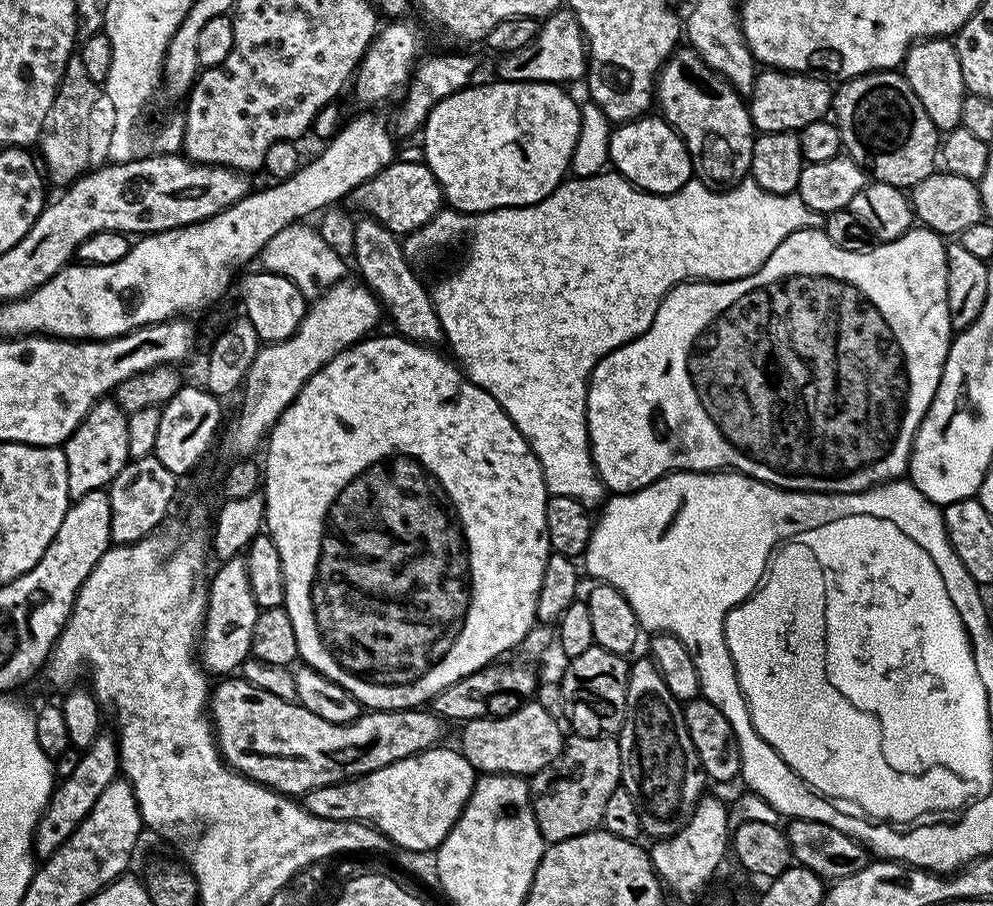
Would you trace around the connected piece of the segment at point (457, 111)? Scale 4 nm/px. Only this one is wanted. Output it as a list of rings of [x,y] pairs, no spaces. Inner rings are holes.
[[[493,79],[493,84],[473,83],[471,86],[462,89],[460,92],[450,94],[442,98],[430,110],[428,120],[424,123],[422,137],[424,136],[423,163],[438,178],[440,189],[444,192],[444,199],[455,211],[465,214],[477,212],[489,212],[499,208],[525,208],[531,204],[542,202],[553,190],[569,175],[572,155],[574,154],[574,142],[578,142],[578,130],[580,129],[580,104],[572,101],[567,96],[565,89],[558,84],[537,84],[526,80],[501,80]]]

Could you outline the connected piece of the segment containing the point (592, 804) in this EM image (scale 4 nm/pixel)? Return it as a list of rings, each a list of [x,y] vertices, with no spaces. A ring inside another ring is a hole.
[[[569,735],[563,752],[554,763],[544,768],[543,775],[560,776],[556,781],[546,781],[544,793],[534,800],[536,825],[545,841],[565,840],[599,829],[606,798],[610,798],[614,789],[621,787],[619,739],[612,736]]]

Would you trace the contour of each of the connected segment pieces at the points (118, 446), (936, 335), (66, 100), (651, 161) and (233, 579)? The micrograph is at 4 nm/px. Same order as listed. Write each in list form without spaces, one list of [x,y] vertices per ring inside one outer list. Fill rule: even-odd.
[[[105,398],[88,411],[86,418],[70,434],[70,438],[65,440],[63,445],[64,457],[66,458],[66,470],[68,471],[68,494],[72,500],[82,498],[82,494],[90,494],[99,488],[107,489],[112,483],[112,479],[122,470],[122,466],[127,464],[130,457],[128,455],[128,413],[120,408],[115,399]]]
[[[913,226],[898,239],[877,243],[866,252],[842,250],[842,246],[834,246],[834,242],[830,242],[830,238],[823,230],[803,228],[800,232],[790,234],[790,238],[782,241],[778,250],[774,250],[774,254],[770,254],[770,258],[766,258],[766,262],[753,276],[723,282],[676,284],[665,294],[664,301],[661,302],[654,314],[652,325],[642,335],[635,336],[629,344],[616,348],[610,354],[606,354],[596,361],[592,377],[588,380],[588,442],[592,446],[592,460],[596,463],[596,472],[602,478],[605,489],[612,494],[636,492],[639,488],[653,484],[660,477],[667,476],[673,470],[677,472],[719,472],[721,470],[742,472],[745,476],[752,476],[755,480],[761,480],[767,484],[773,484],[775,488],[785,488],[791,492],[861,492],[867,488],[873,488],[875,484],[884,484],[888,480],[901,479],[908,471],[908,459],[912,456],[912,443],[916,437],[916,431],[920,429],[922,418],[928,413],[930,402],[940,385],[946,354],[952,344],[954,335],[950,310],[948,309],[948,299],[946,298],[947,269],[948,249],[945,237],[939,236],[936,232],[931,232],[929,228],[923,226]]]
[[[73,54],[64,70],[64,77],[56,91],[50,114],[46,114],[44,132],[38,149],[44,155],[43,167],[47,175],[59,186],[67,186],[85,172],[99,167],[108,157],[110,138],[114,134],[114,105],[103,87],[95,84],[82,66],[82,58]],[[48,167],[48,170],[47,168]]]
[[[645,114],[636,120],[617,123],[612,129],[608,158],[611,167],[631,184],[656,196],[669,196],[694,176],[692,159],[684,139],[671,124],[656,114]]]
[[[244,556],[225,560],[219,567],[210,576],[210,583],[207,585],[208,610],[204,614],[204,627],[198,640],[198,656],[209,673],[232,674],[249,659],[258,609],[254,594],[250,594],[250,574],[246,570]]]

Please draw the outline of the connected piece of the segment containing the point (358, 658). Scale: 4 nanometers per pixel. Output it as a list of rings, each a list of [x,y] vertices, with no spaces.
[[[399,334],[380,335],[365,338],[359,344],[352,344],[346,350],[342,350],[333,360],[326,362],[326,366],[322,366],[322,370],[315,372],[304,383],[302,390],[294,398],[294,402],[290,402],[290,406],[286,406],[286,410],[280,415],[280,421],[268,433],[266,437],[268,457],[262,460],[262,495],[266,532],[271,536],[274,546],[278,546],[278,555],[282,558],[282,574],[284,575],[284,603],[282,606],[290,614],[290,623],[294,625],[294,635],[298,637],[298,657],[307,667],[318,670],[318,674],[338,682],[338,686],[342,686],[342,690],[350,690],[350,694],[354,694],[354,698],[359,704],[368,710],[418,708],[427,705],[438,693],[446,690],[446,686],[479,672],[481,668],[489,667],[503,652],[510,651],[515,644],[516,647],[523,645],[526,634],[537,623],[536,599],[538,590],[542,586],[542,570],[546,570],[546,562],[550,555],[548,531],[546,530],[546,502],[550,493],[548,487],[544,485],[544,471],[527,440],[514,426],[512,419],[502,410],[502,406],[498,406],[498,402],[489,392],[482,390],[473,380],[469,380],[447,355],[444,357],[435,347],[416,344],[413,340],[407,340],[405,336]]]

